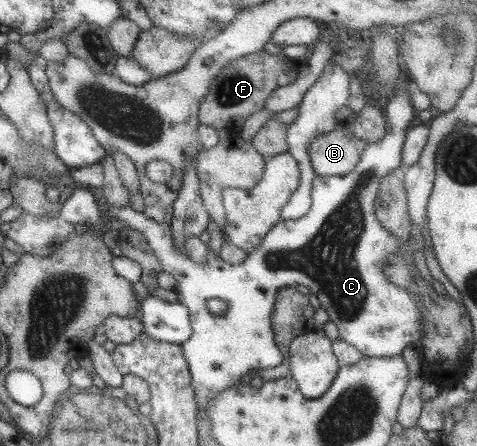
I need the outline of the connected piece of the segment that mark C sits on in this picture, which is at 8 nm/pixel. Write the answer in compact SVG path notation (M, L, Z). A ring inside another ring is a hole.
M399 88L389 95L383 105L383 115L387 121L387 134L377 142L368 142L361 150L359 161L355 167L342 176L315 175L311 181L311 208L299 219L280 219L267 231L261 245L246 254L239 265L229 265L220 256L209 249L205 254L205 262L193 261L185 252L173 246L170 235L170 224L155 222L143 212L134 211L129 205L117 207L107 205L105 219L115 225L123 225L137 229L147 239L155 257L159 259L162 271L167 271L175 279L177 302L181 302L188 310L190 318L190 337L181 345L182 355L188 366L190 383L195 392L195 406L199 412L205 412L209 400L239 383L239 378L251 369L271 368L282 363L282 354L274 343L274 334L270 327L270 316L274 309L277 291L289 285L302 284L319 300L319 306L327 312L329 320L338 330L338 339L353 345L361 356L389 357L408 356L409 351L421 340L422 317L420 317L420 297L407 288L401 288L387 280L383 274L383 265L387 259L397 257L407 263L409 273L418 273L413 264L410 247L379 224L374 216L374 201L379 189L381 178L401 165L401 148L404 142L405 129L413 119L413 107L408 99L409 92ZM207 299L221 299L227 305L226 313L221 317L209 314L205 308Z

